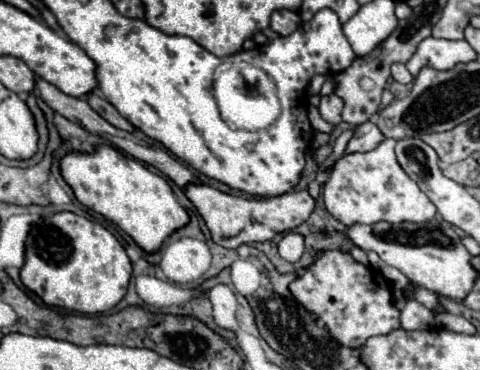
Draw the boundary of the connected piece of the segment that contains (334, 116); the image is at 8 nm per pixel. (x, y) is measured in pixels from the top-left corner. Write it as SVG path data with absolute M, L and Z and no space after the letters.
M330 94L330 96L322 96L318 110L320 110L320 116L322 116L326 122L338 124L338 122L342 120L342 118L340 118L342 106L344 106L344 102L342 102L336 94Z

